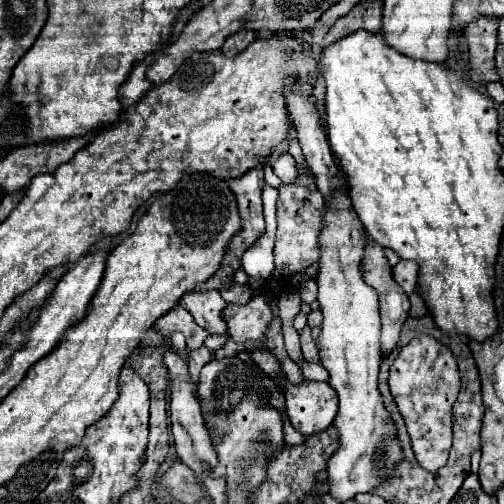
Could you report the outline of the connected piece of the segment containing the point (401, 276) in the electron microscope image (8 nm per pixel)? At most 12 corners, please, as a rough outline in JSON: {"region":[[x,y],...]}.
{"region":[[400,261],[392,277],[404,293],[416,291],[418,265]]}

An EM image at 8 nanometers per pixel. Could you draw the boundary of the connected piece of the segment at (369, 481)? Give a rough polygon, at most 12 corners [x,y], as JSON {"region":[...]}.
{"region":[[342,169],[320,229],[320,365],[340,503],[402,461],[378,391],[380,313]]}

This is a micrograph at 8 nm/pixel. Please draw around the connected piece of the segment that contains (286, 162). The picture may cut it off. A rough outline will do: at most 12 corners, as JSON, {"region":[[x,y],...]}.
{"region":[[290,153],[274,161],[274,173],[284,183],[298,183],[296,161]]}

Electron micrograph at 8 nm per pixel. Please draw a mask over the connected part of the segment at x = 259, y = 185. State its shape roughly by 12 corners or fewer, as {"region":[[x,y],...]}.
{"region":[[262,169],[228,181],[242,229],[198,291],[234,283],[240,259],[264,233]]}

